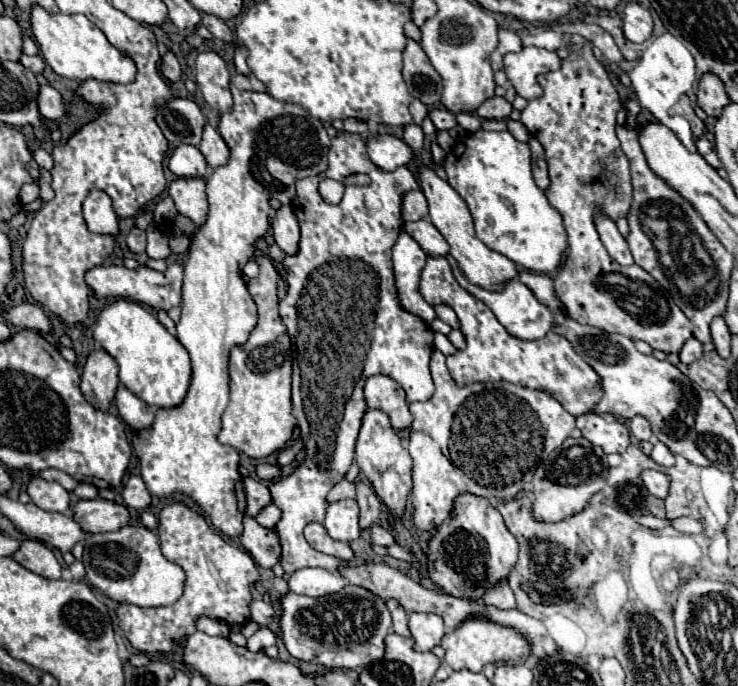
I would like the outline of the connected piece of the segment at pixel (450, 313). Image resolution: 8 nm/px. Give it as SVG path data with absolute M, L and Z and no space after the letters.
M434 306L434 310L436 310L436 316L442 320L442 322L446 322L446 324L450 324L452 328L460 328L460 324L458 324L458 316L456 316L456 312L450 308L450 306Z

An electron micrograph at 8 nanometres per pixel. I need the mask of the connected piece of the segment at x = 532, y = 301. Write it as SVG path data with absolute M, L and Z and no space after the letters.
M448 254L446 258L448 258L448 262L450 262L452 274L454 274L454 278L458 280L458 284L460 284L464 290L468 290L472 296L480 298L480 300L496 314L496 318L502 322L502 326L504 326L512 336L522 338L522 340L538 340L538 338L544 338L544 336L554 328L556 318L554 318L552 310L550 310L548 306L544 306L542 302L538 302L538 298L534 296L534 292L532 292L526 284L512 280L512 282L506 284L506 288L504 288L500 294L498 294L498 292L488 292L488 290L484 290L484 288L480 288L480 286L470 284L470 282L464 278L464 274L460 272L456 260L454 260L450 254Z

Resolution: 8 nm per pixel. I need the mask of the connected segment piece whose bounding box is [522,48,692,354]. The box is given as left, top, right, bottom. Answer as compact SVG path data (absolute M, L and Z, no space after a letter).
M582 48L570 52L570 56L562 60L560 70L540 74L538 82L544 94L536 100L530 100L528 106L522 110L522 124L544 146L550 172L550 186L546 188L546 198L562 214L564 228L568 232L568 256L560 272L554 276L556 296L564 304L566 314L578 324L602 328L610 334L622 334L630 340L644 340L654 350L662 350L666 354L680 352L682 344L692 336L690 320L674 304L668 290L664 290L646 270L636 264L622 266L614 262L594 228L594 214L598 212L599 207L608 218L617 221L620 217L627 216L632 198L630 163L626 160L618 144L618 136L614 132L616 114L622 104L606 68L594 58L590 48Z

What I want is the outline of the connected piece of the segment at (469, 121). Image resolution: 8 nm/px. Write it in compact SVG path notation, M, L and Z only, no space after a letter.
M462 112L456 116L456 120L467 132L475 132L480 128L480 118L475 114L464 114Z

